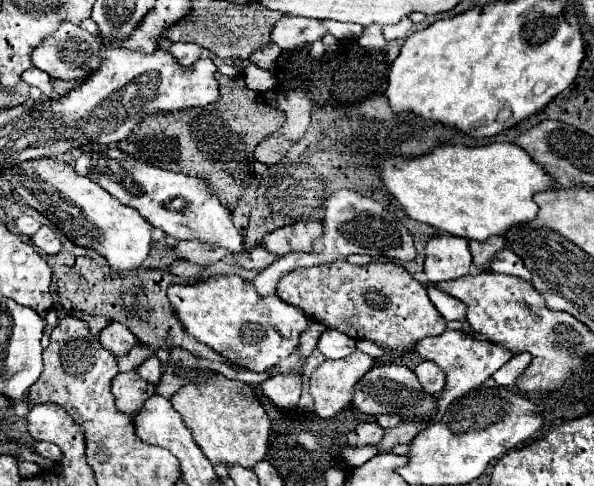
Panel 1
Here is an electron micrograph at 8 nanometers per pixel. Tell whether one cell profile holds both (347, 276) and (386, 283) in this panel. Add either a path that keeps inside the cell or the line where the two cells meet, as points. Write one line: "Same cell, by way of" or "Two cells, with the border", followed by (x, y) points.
Same cell, by way of (357, 278), (366, 285)

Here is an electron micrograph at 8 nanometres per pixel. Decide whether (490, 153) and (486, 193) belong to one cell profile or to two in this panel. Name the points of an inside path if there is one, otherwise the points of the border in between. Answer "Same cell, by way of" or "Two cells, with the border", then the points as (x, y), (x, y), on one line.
Same cell, by way of (486, 184)

